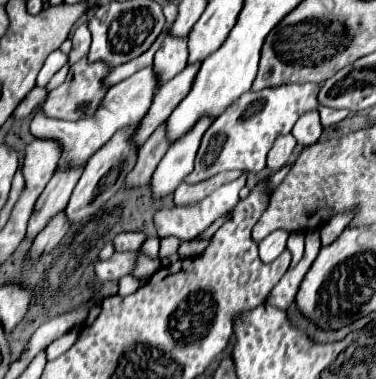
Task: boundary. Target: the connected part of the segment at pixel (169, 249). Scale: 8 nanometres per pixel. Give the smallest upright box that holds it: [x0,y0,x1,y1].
[160,236,182,258]

